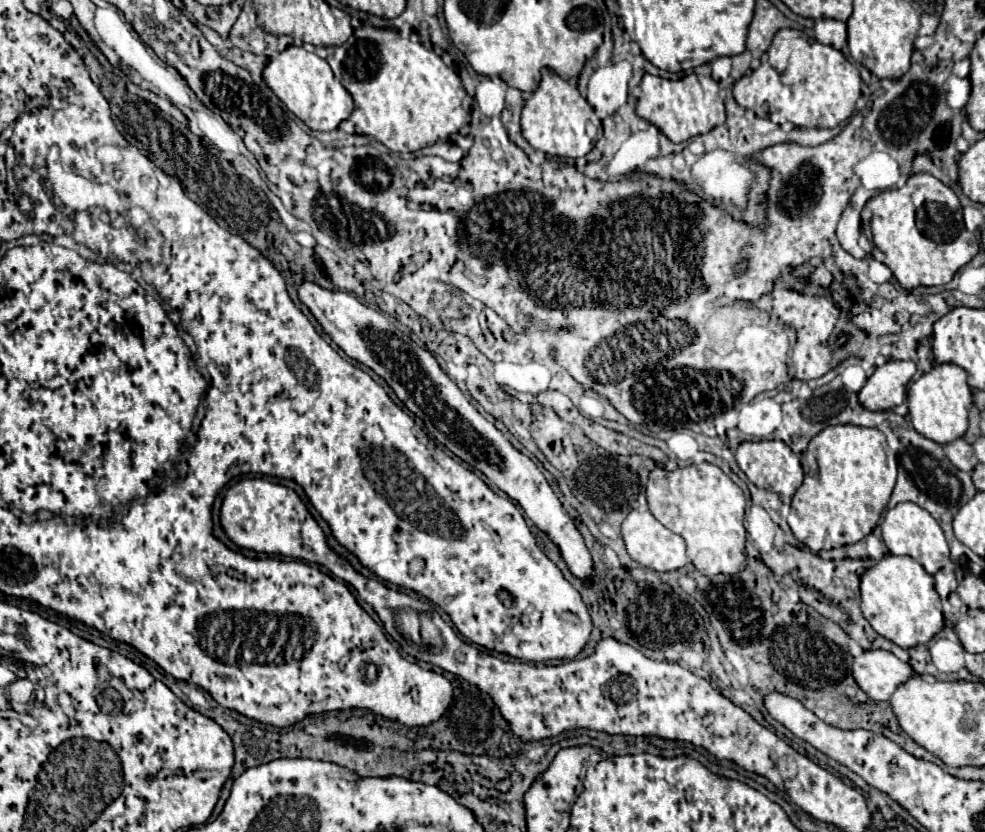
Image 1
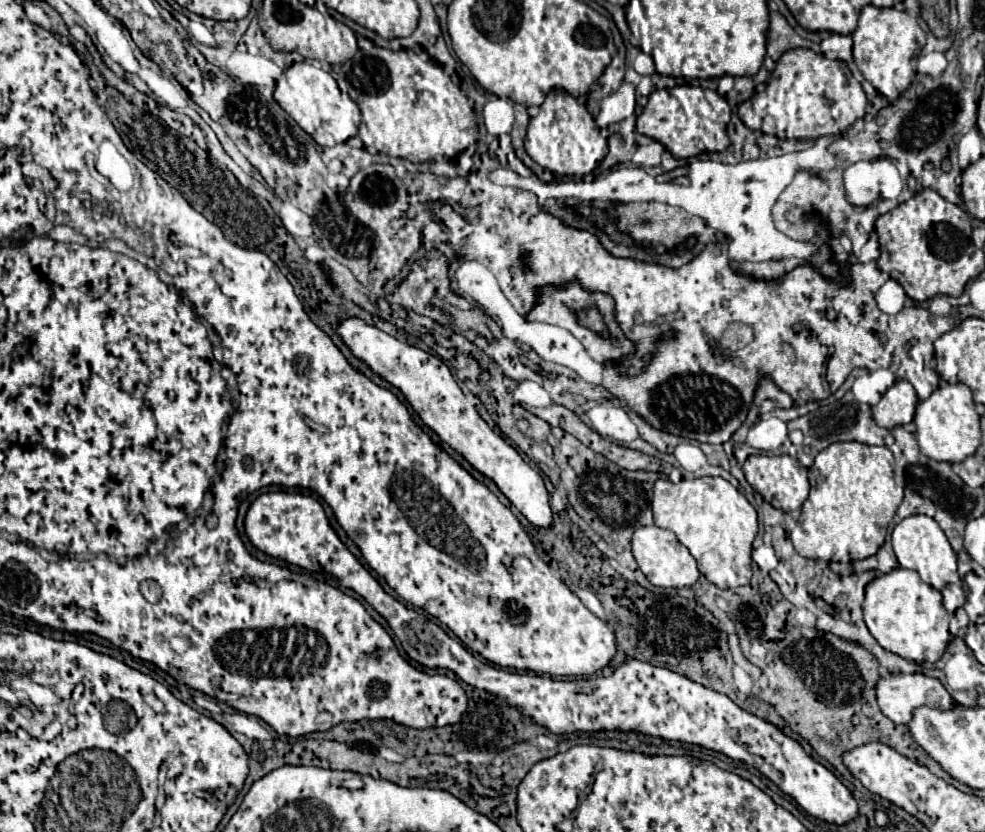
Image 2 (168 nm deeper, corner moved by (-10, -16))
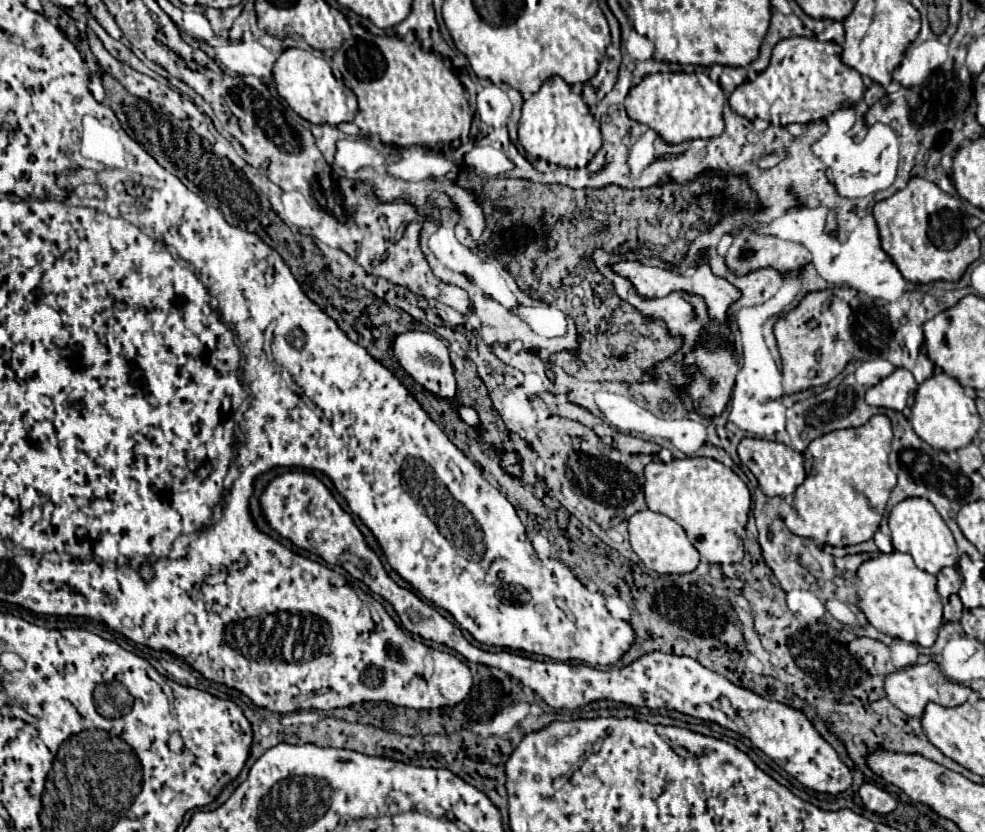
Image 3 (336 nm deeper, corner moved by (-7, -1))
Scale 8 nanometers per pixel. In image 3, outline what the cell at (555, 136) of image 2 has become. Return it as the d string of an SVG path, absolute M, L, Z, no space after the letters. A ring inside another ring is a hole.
M551 77L523 103L519 141L533 157L545 159L559 167L577 169L585 167L601 149L601 131L583 97L575 93L561 77Z

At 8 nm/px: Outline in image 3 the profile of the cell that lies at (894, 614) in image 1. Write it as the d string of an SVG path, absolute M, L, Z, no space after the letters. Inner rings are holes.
M899 551L865 561L855 579L859 607L867 621L889 637L917 643L921 647L931 647L937 641L939 629L943 625L943 603L935 585L935 575L921 571L913 563L911 555Z

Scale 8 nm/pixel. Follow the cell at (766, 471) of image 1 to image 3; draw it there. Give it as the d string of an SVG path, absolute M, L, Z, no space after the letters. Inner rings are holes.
M743 439L739 443L739 459L749 467L749 471L757 477L759 487L765 495L779 495L789 497L795 489L805 481L805 467L803 455L783 443L765 441L765 439Z

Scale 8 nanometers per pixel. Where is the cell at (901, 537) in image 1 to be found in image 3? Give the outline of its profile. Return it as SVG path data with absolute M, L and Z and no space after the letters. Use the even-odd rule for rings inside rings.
M909 497L901 503L897 503L889 513L889 529L891 529L891 541L893 549L901 553L909 553L915 559L915 565L927 573L937 575L943 567L955 567L957 565L957 545L955 539L937 513L937 509L927 501L919 497Z

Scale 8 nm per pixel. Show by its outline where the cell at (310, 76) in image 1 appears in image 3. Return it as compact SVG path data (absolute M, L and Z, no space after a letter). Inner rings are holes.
M285 49L281 57L275 61L273 77L277 85L277 93L289 103L289 107L307 119L313 125L339 125L343 121L353 121L357 113L357 101L355 93L347 89L343 83L339 83L329 63L323 57L315 57L310 50Z

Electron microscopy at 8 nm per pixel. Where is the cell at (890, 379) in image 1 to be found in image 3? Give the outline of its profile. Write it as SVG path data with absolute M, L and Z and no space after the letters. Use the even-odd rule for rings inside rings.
M895 369L891 377L885 377L879 381L879 385L873 385L867 391L867 405L873 407L885 407L885 409L895 409L903 411L905 407L913 405L917 391L917 381L907 369Z

